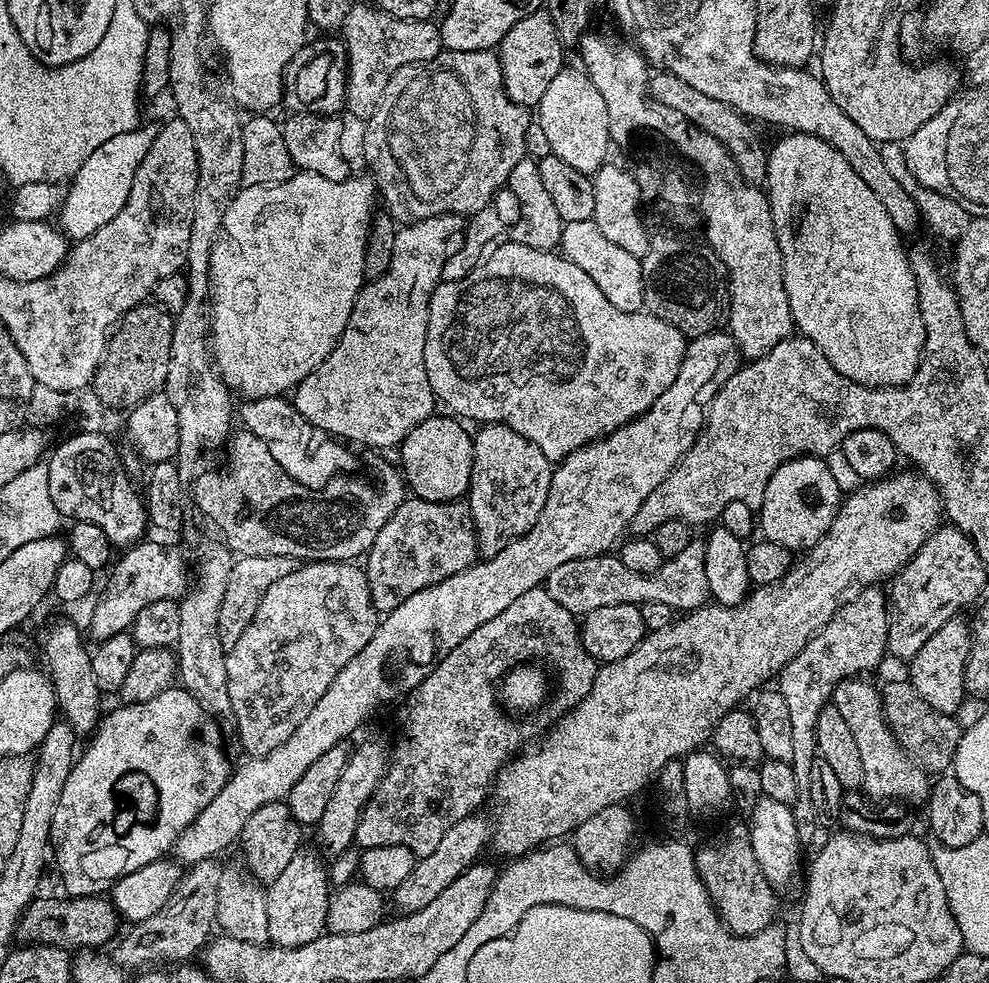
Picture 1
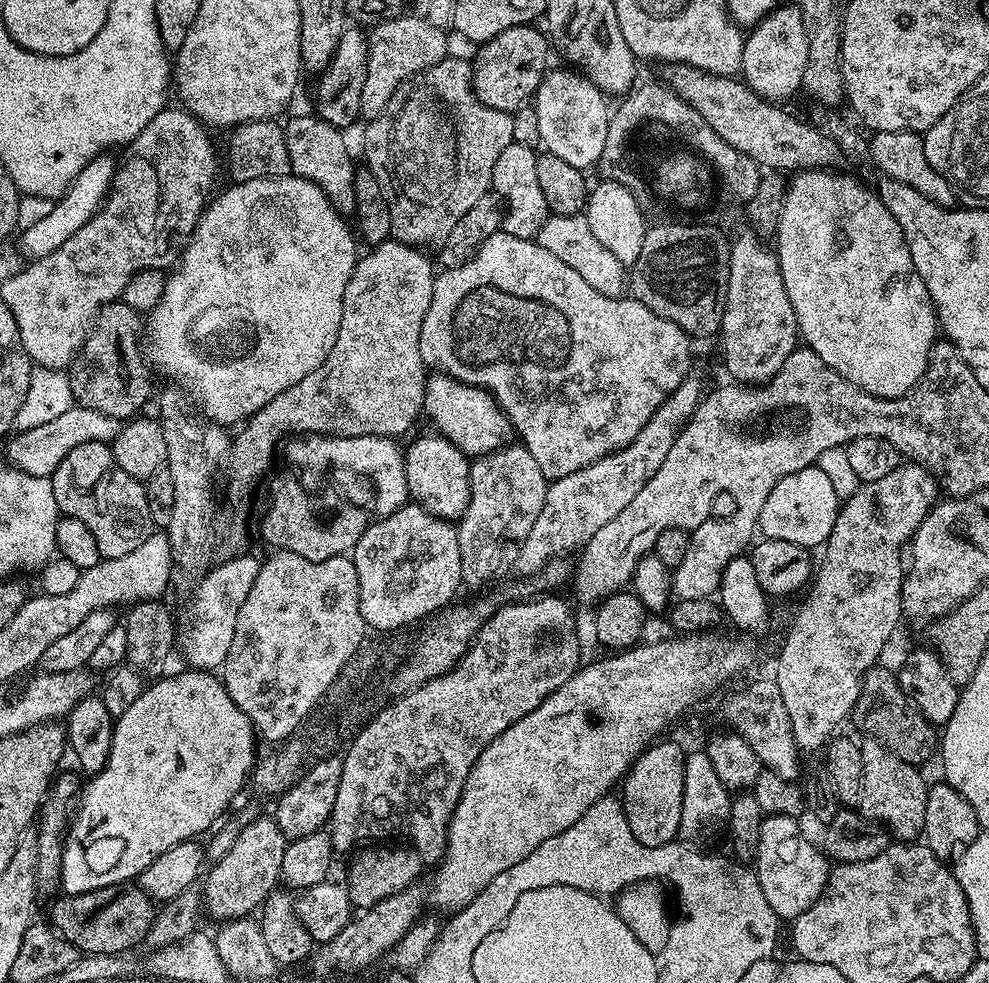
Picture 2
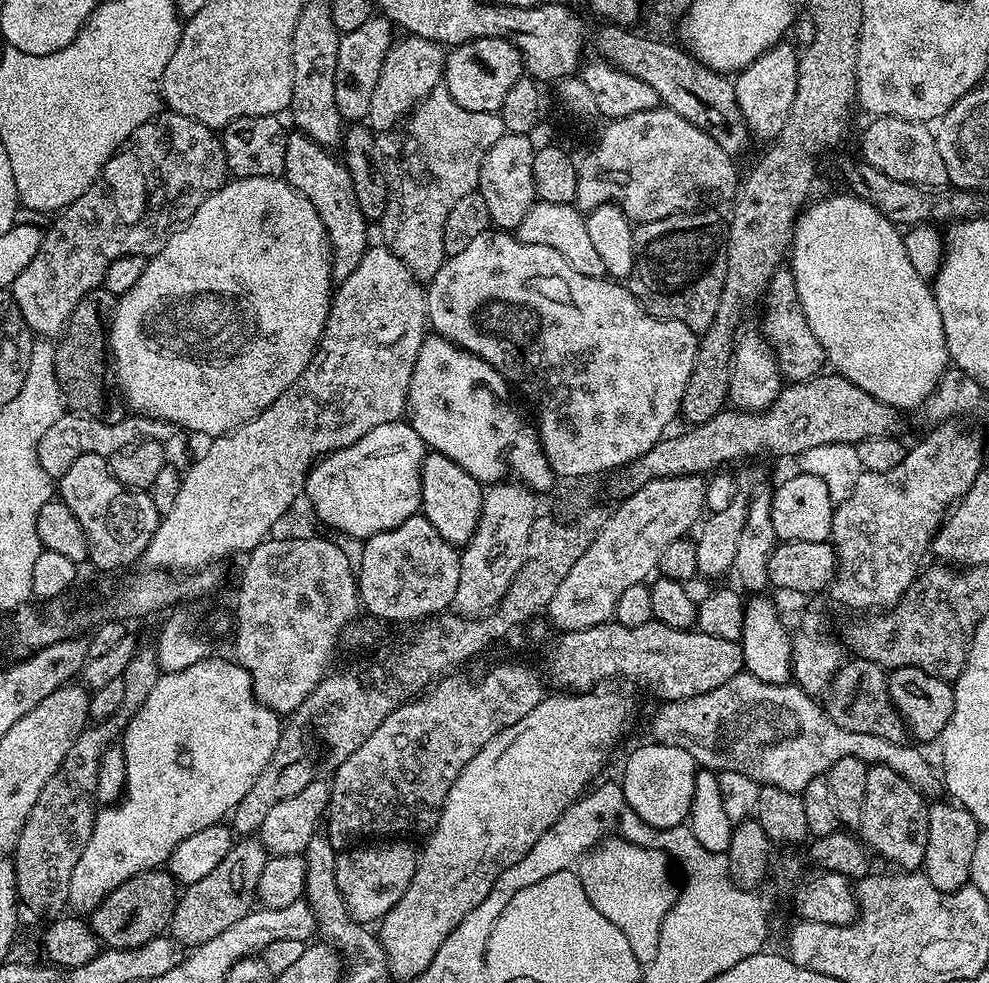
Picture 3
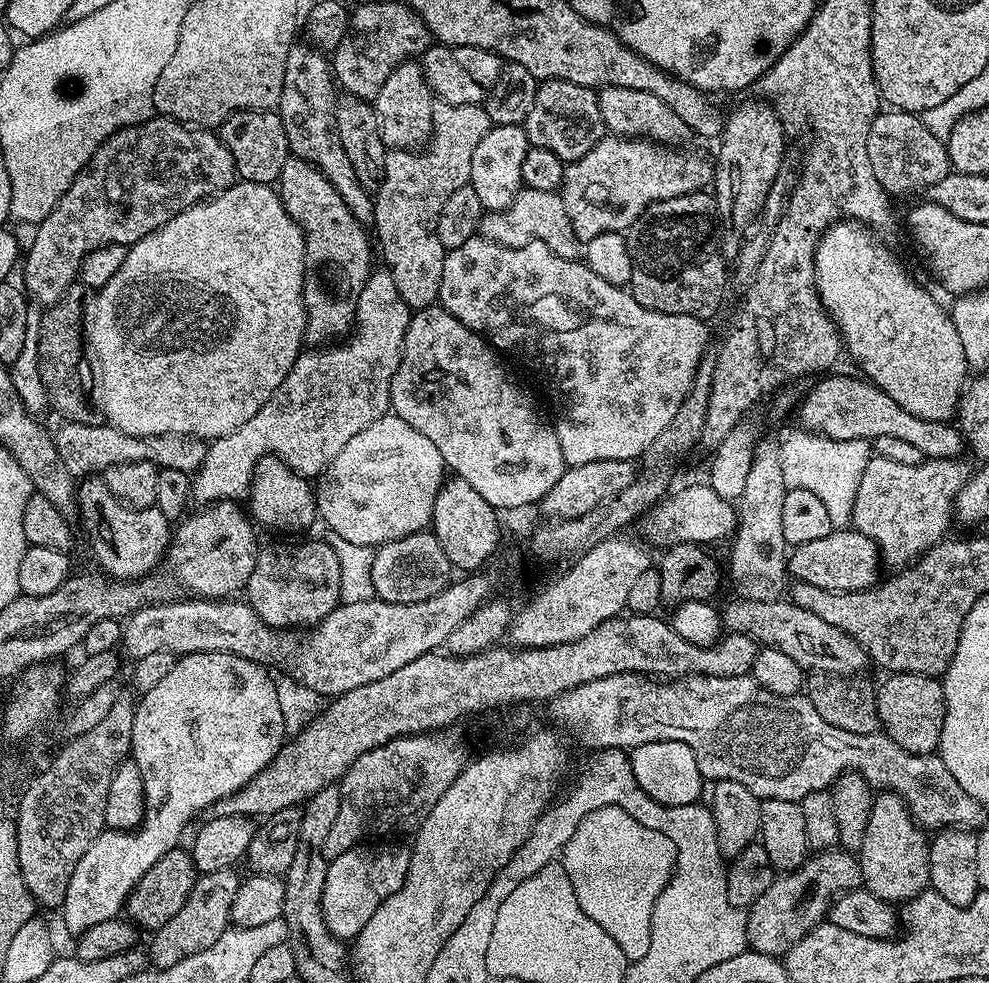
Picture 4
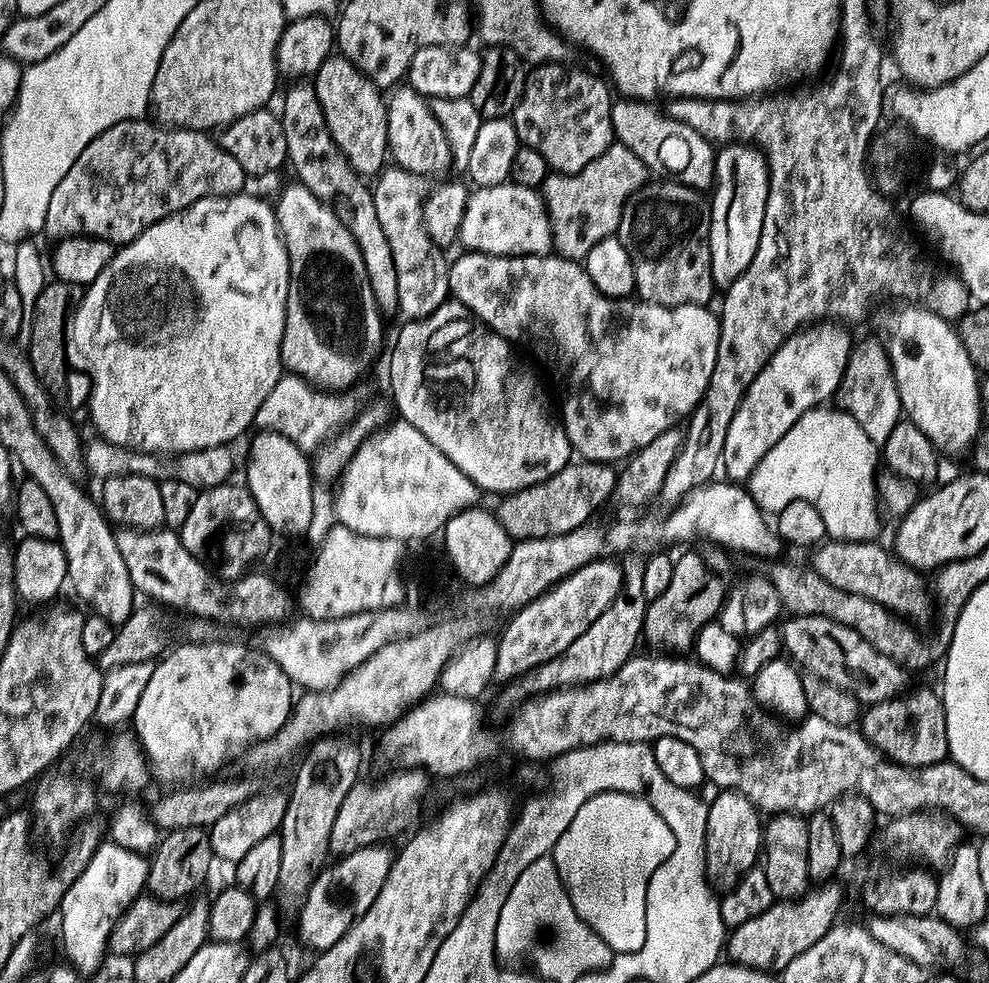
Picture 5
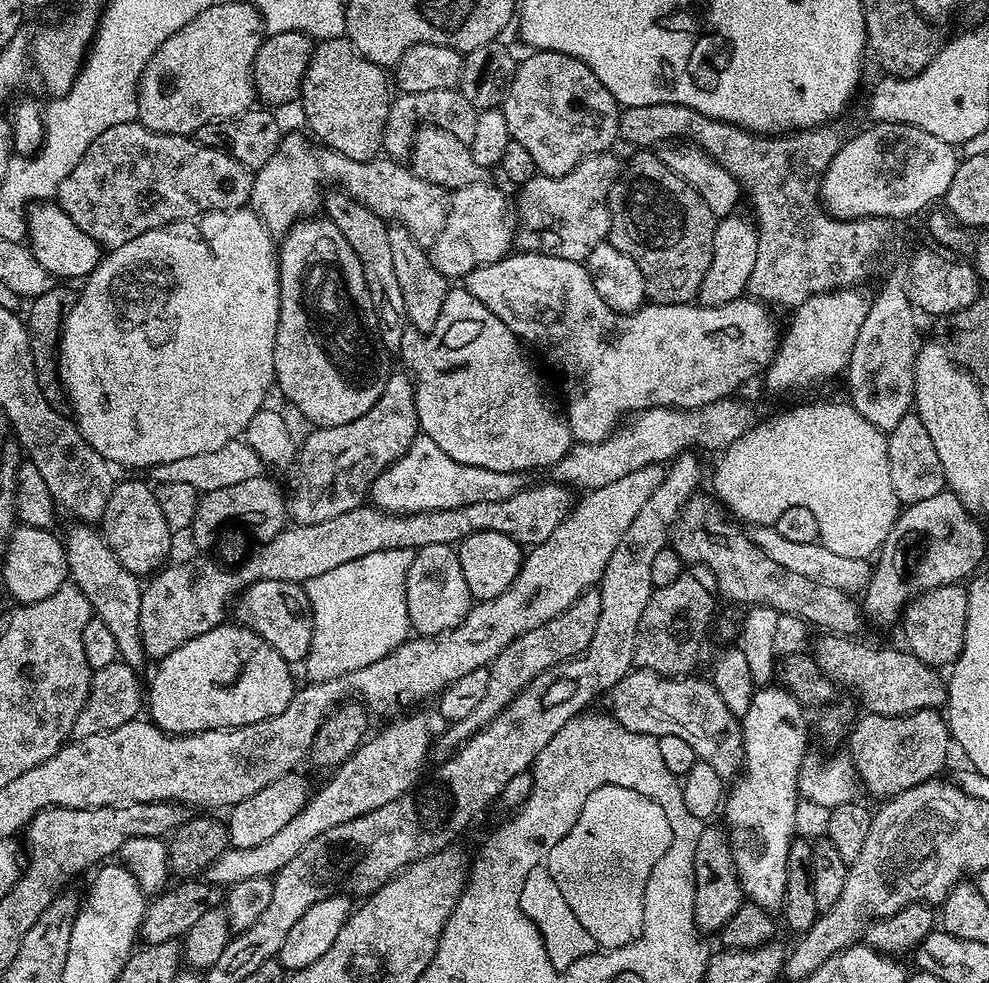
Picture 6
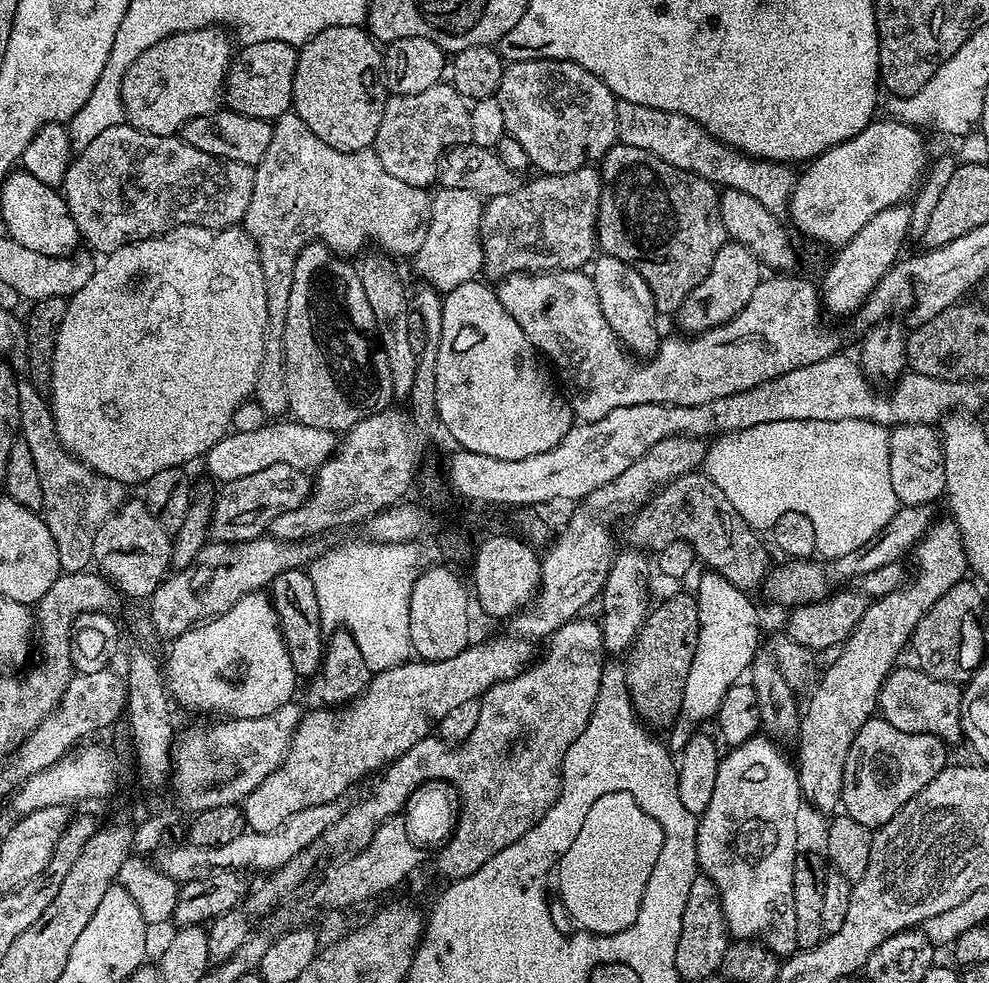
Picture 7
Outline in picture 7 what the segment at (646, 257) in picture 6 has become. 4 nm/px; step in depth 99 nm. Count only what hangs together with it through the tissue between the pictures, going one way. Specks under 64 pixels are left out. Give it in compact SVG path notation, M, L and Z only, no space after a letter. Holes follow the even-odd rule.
M619 142L613 144L612 149L604 155L604 159L599 161L598 171L600 173L600 205L596 215L596 243L599 251L606 256L622 258L622 262L634 266L634 270L638 270L638 274L642 274L642 278L646 278L646 286L650 286L650 294L654 294L657 313L675 314L679 312L682 302L686 302L690 290L694 290L694 286L698 286L698 282L702 282L702 278L706 278L706 274L710 274L710 266L714 266L714 257L718 254L718 250L722 250L722 246L729 243L730 240L726 226L722 226L720 192L717 185L690 170L670 166L670 162L662 162L662 158L658 158L654 154L650 154L646 150L638 150L638 146L626 146Z

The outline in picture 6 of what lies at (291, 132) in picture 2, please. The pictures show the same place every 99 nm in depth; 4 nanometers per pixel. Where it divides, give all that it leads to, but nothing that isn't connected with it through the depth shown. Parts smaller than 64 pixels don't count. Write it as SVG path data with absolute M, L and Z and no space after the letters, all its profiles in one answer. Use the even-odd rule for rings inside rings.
M305 218L293 223L292 231L283 233L282 239L278 244L278 263L280 266L280 313L278 314L278 330L276 331L276 345L274 346L274 370L277 377L284 376L284 385L280 392L286 399L292 400L292 404L309 420L310 425L316 428L326 428L342 426L343 423L352 422L356 418L361 418L366 414L374 402L382 395L382 390L387 384L390 375L390 368L384 365L385 353L382 351L380 342L380 331L378 322L374 314L374 306L370 302L370 294L366 290L366 277L362 274L362 262L358 262L358 254L354 254L354 249L350 242L327 218Z

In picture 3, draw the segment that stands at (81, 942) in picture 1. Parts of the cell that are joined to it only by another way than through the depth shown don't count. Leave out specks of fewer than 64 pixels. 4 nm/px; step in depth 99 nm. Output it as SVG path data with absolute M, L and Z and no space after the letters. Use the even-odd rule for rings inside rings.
M167 870L143 872L110 890L106 898L90 913L92 933L100 940L104 948L133 948L142 946L142 942L150 942L155 936L165 935L169 931L172 915L176 909L178 885Z

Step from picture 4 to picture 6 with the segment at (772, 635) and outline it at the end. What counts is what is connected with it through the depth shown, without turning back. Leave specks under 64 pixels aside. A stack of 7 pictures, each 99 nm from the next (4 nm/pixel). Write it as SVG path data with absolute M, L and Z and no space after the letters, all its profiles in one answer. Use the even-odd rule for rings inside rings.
M835 634L821 635L816 644L814 655L819 668L831 679L833 683L843 686L858 693L864 710L867 713L878 714L882 717L898 717L918 709L939 709L947 703L947 685L938 680L939 676L928 664L918 659L916 655L905 649L892 650L890 648L870 648L851 637L837 636Z

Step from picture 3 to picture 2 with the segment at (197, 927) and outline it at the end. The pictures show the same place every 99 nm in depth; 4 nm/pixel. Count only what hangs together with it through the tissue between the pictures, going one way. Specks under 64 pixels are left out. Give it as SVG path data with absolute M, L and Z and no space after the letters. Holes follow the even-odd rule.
M258 818L250 822L234 838L234 846L226 853L226 858L215 861L212 870L207 871L202 882L202 908L216 919L216 922L241 920L253 915L252 911L259 909L268 896L277 891L281 883L280 871L284 851L288 849L289 841L276 825L275 819Z

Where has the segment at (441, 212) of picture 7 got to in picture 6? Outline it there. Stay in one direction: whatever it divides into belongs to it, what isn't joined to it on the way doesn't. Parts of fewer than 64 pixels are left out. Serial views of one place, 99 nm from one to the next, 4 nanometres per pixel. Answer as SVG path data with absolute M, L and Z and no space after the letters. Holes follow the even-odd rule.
M488 183L462 186L451 193L446 226L430 249L433 266L444 276L467 278L474 270L490 266L513 251L516 213L503 190Z

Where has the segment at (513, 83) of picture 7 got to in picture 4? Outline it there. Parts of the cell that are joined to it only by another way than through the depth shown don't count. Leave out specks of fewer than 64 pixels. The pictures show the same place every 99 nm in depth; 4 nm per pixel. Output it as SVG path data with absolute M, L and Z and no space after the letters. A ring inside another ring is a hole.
M565 80L539 81L534 104L522 127L528 134L531 147L551 150L566 162L590 154L590 150L594 150L594 146L598 146L598 142L606 135L602 110L598 106L597 89L578 86L578 82Z

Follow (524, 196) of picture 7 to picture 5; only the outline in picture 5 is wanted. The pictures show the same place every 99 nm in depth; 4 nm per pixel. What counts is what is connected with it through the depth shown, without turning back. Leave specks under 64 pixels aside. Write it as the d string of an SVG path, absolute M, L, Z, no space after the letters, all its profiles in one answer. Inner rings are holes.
M613 142L594 162L582 166L580 172L569 176L563 172L549 174L544 179L542 195L552 227L553 249L565 260L582 262L602 238L617 235L628 198L644 187L649 176L638 154L619 142Z

